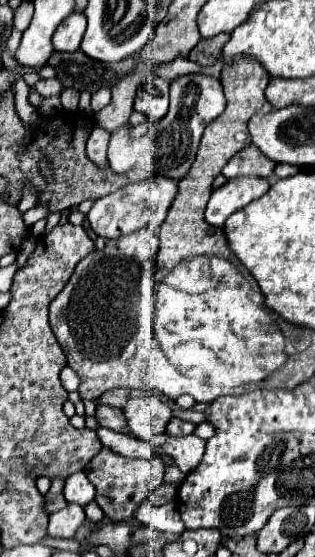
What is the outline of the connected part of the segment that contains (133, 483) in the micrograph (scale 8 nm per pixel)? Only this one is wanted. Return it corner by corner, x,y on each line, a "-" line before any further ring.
103,447
103,451
89,461
85,473
87,473
89,481
97,489
95,501
99,503
99,507
103,509
103,513
111,521
119,523
119,521
131,519
133,513
135,513
135,509
145,501
145,497
163,483
165,465
159,459
145,461
145,459
121,457
121,455
117,455
117,453
113,453
113,451
109,451
109,449

